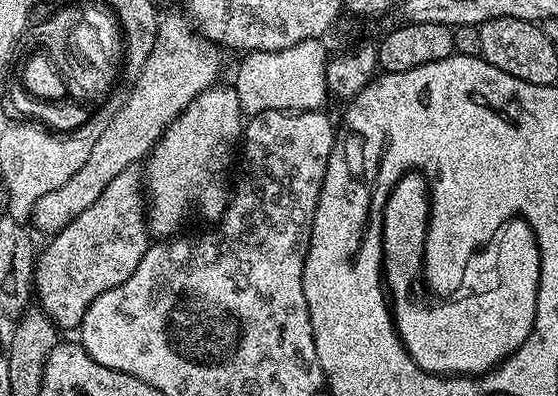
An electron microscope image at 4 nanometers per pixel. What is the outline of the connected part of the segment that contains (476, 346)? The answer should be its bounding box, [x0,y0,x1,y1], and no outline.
[382,171,540,376]

